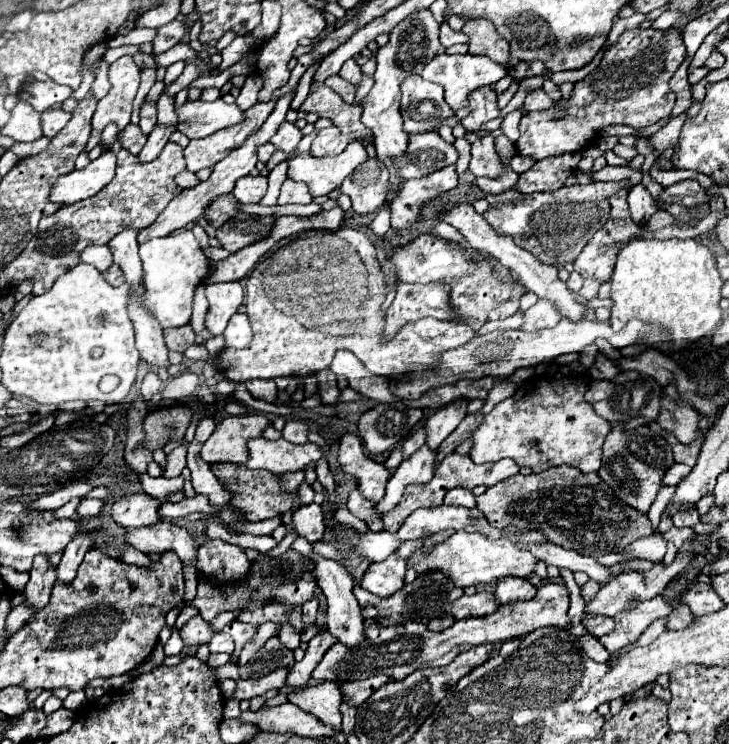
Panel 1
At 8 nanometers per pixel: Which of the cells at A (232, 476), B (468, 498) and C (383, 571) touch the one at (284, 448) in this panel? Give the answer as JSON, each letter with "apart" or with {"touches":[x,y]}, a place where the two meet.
{"A":{"touches":[260,468]},"B":"apart","C":"apart"}

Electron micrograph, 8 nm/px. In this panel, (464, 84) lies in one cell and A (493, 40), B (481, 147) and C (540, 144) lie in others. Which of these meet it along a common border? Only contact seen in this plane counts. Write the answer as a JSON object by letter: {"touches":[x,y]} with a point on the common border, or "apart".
{"A":{"touches":[488,58]},"B":"apart","C":"apart"}

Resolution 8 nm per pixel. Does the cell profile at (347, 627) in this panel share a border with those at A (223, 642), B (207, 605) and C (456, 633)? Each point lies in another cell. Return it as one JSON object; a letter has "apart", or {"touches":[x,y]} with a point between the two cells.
{"A":"apart","B":{"touches":[311,561]},"C":{"touches":[359,644]}}

